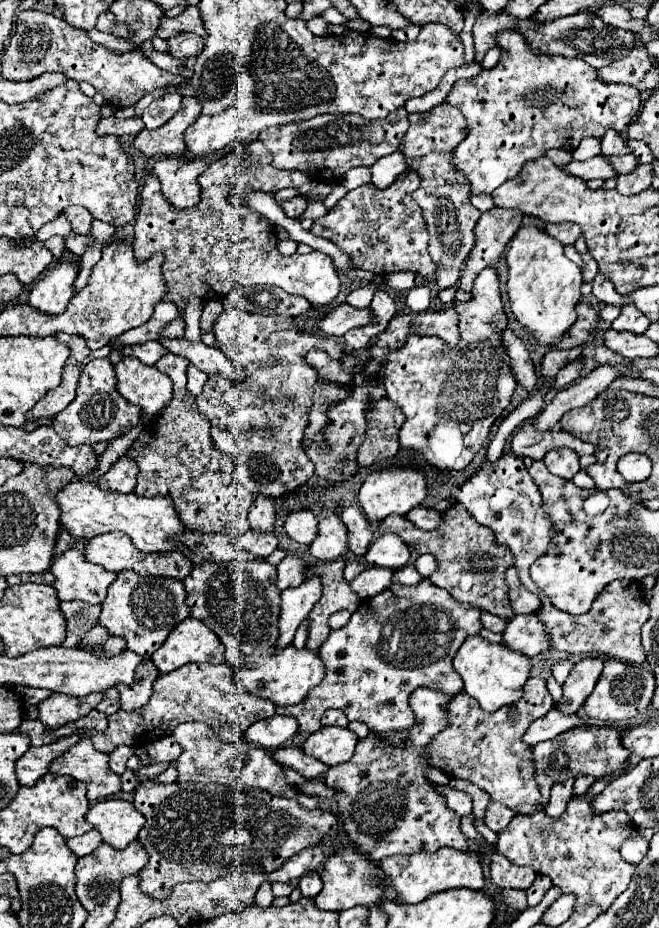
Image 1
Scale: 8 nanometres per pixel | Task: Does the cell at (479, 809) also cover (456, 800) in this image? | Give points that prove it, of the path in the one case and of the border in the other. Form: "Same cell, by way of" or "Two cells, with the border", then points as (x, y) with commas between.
Two cells, with the border (448, 784), (449, 787), (452, 787), (453, 789), (464, 791), (472, 799), (472, 814)

